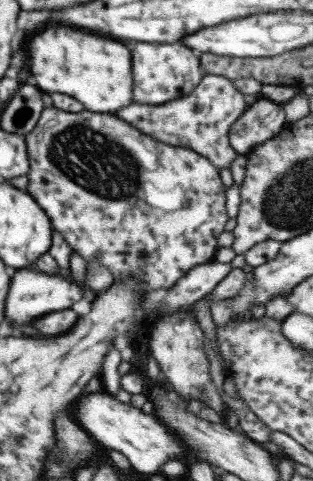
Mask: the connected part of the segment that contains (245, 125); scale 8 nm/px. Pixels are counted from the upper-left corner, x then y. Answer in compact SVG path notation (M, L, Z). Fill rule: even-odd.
M261 97L231 124L229 130L231 148L238 153L246 154L255 145L275 137L285 123L287 118L283 104Z

